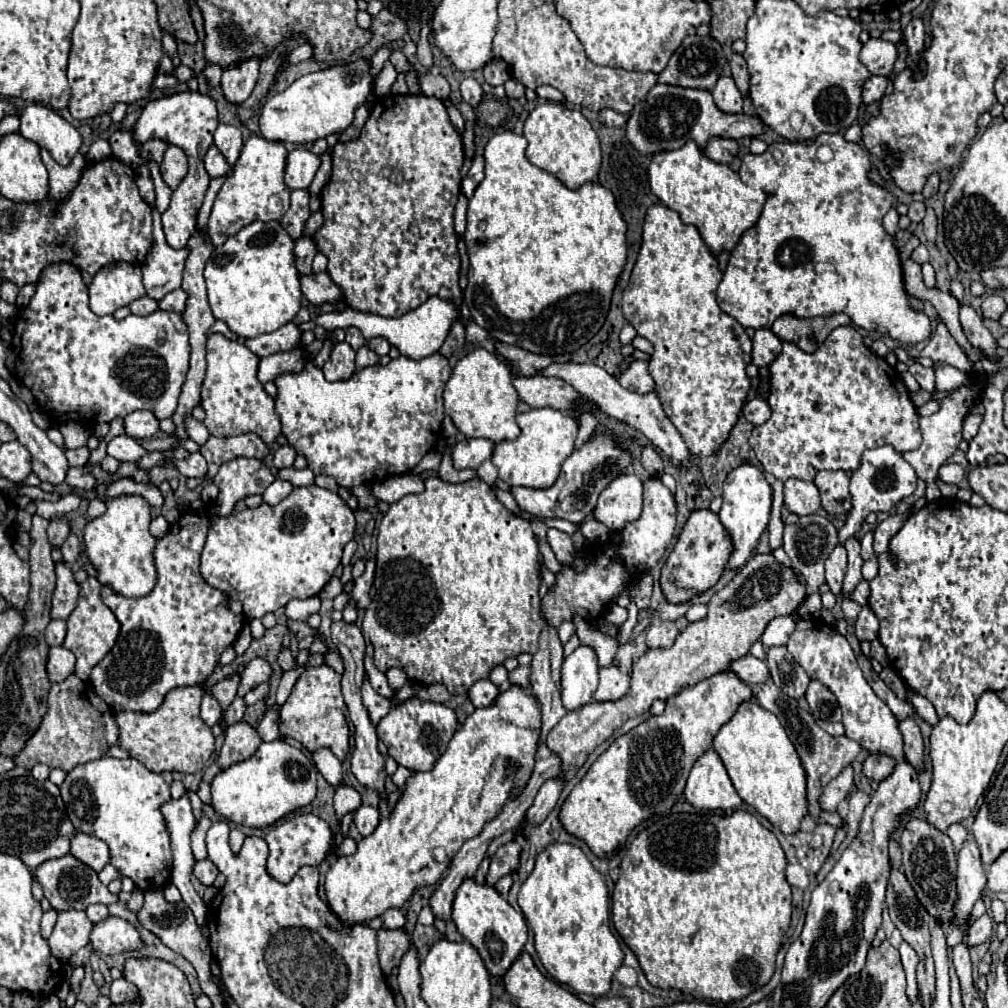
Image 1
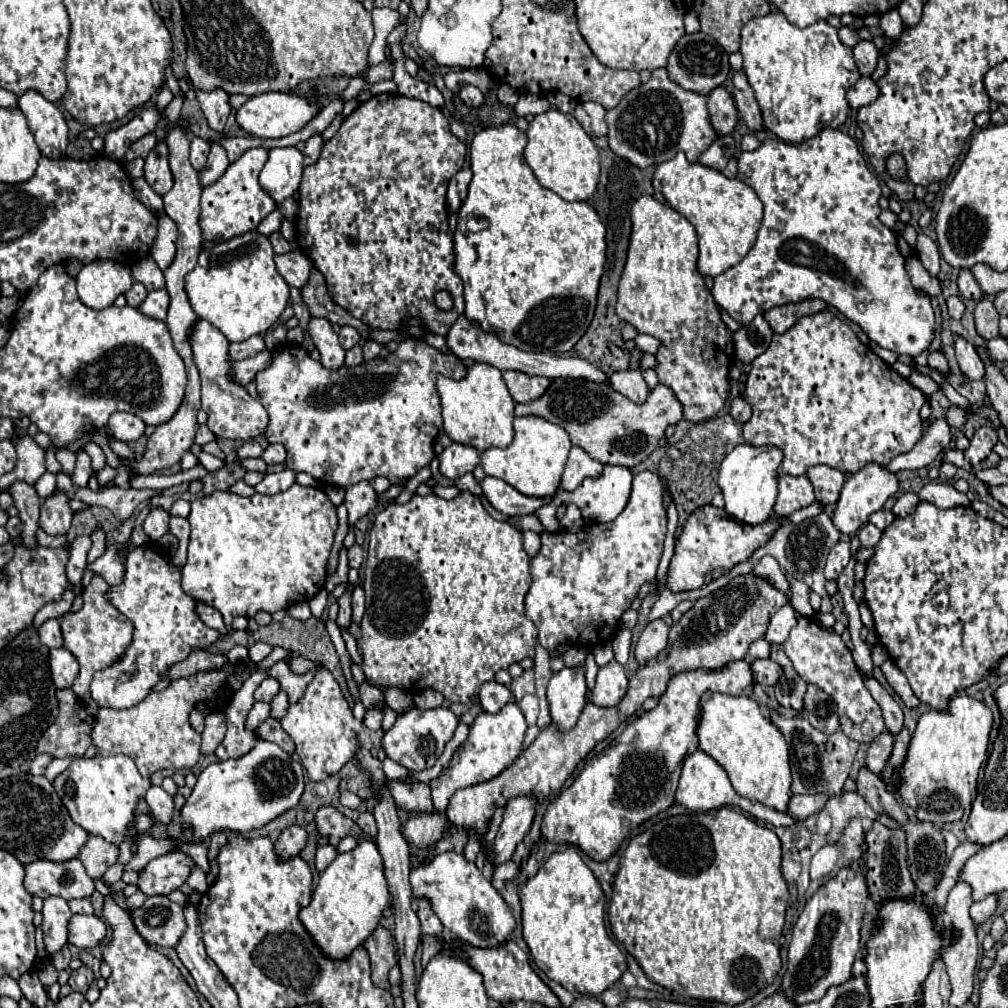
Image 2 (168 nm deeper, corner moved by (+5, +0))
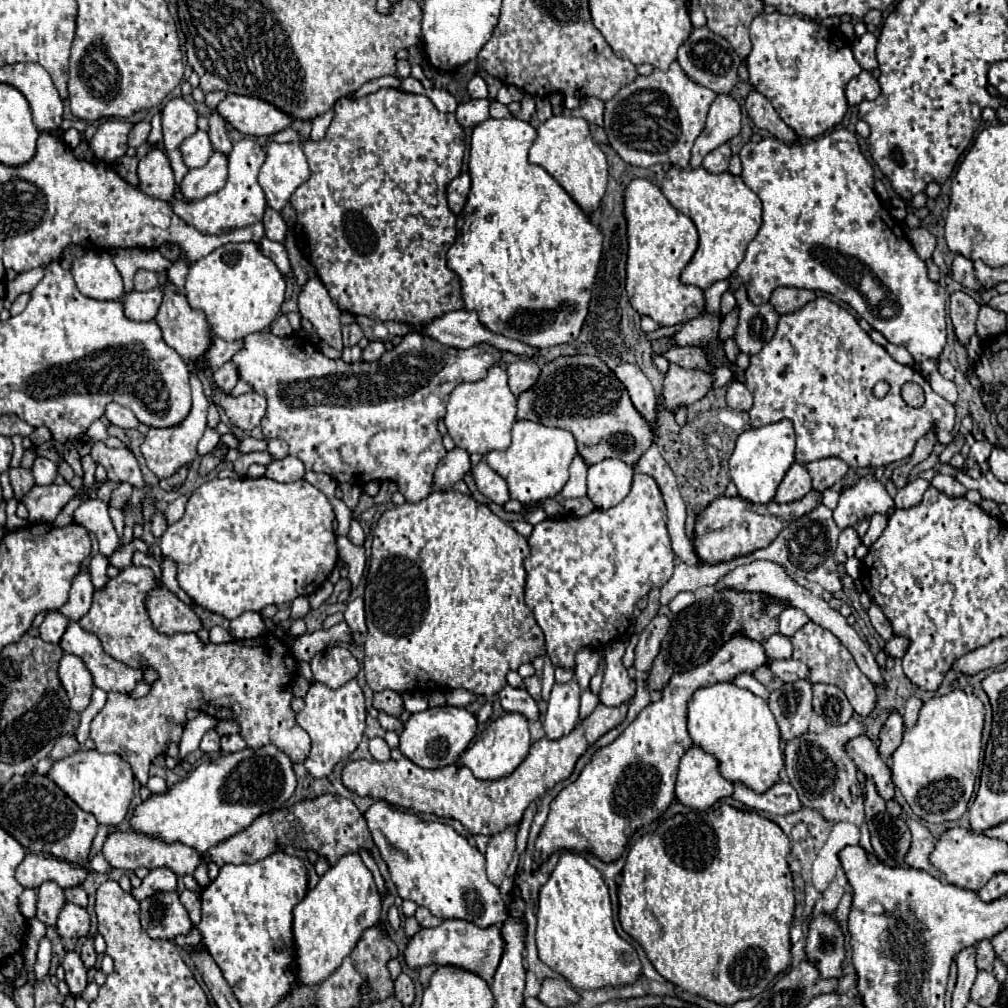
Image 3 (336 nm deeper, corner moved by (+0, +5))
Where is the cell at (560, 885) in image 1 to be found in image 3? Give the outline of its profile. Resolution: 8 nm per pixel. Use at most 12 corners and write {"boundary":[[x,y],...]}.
{"boundary":[[560,856],[540,890],[540,960],[576,990],[634,984],[602,874]]}

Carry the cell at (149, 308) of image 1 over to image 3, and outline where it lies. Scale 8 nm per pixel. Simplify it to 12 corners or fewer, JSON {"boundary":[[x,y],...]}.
{"boundary":[[138,270],[134,290],[146,292],[158,286],[158,278],[150,270]]}

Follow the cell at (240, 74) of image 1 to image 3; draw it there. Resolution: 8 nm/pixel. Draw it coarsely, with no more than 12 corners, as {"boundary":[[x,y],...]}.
{"boundary":[[214,112],[210,116],[210,142],[216,152],[230,154],[232,142],[224,120]]}

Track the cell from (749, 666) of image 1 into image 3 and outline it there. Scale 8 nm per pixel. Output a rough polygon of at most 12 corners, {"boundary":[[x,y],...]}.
{"boundary":[[770,660],[782,682],[808,680],[810,670],[800,660]]}

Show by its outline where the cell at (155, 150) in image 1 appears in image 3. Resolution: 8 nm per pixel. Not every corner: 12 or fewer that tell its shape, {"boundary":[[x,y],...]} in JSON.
{"boundary":[[150,122],[134,124],[128,146],[138,148],[150,134]]}

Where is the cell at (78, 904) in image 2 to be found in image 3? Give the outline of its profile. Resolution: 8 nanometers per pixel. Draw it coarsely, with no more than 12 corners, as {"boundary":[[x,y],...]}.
{"boundary":[[82,886],[66,888],[68,902],[88,906],[88,896]]}

